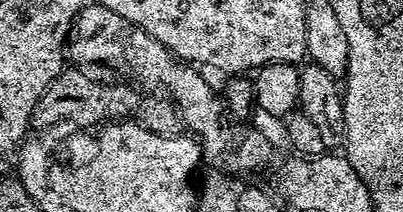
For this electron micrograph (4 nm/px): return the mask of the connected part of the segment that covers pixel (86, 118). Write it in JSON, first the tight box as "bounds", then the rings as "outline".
{"bounds":[32,67,139,127],"outline":[[[81,67],[66,68],[43,91],[43,95],[33,108],[32,124],[57,125],[60,121],[74,121],[77,127],[112,122],[114,119],[125,119],[136,110],[139,104],[139,93],[136,88],[124,89],[121,85],[96,85]]]}

